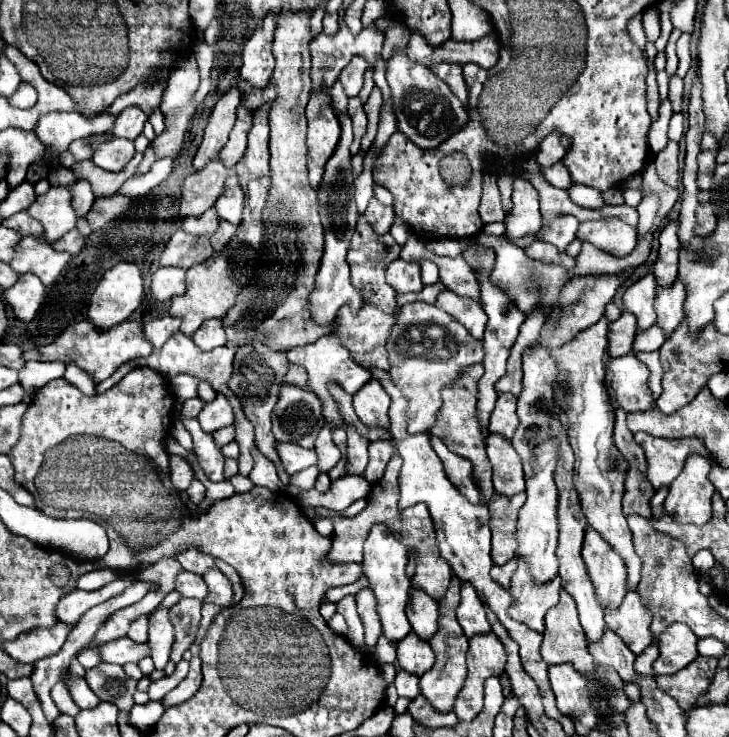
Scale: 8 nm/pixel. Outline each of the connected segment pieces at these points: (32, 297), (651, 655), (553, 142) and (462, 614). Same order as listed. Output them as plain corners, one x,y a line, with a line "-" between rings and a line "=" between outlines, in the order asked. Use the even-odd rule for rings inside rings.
21,274
19,280
5,290
5,300
11,304
17,318
29,322
35,318
45,296
45,286
33,274
=
651,644
649,648
645,648
645,650
637,656
637,660
635,660
635,670
637,670
637,674
653,676
651,664
657,660
657,658
655,658
655,648
657,648
657,644
=
553,132
553,134
545,136
545,140
539,146
539,164
541,166
553,166
563,156
565,156
565,148
563,148
563,144
559,140
559,134
=
469,584
461,586
461,604
457,606
457,620
467,638
491,632
483,602
477,598
477,592

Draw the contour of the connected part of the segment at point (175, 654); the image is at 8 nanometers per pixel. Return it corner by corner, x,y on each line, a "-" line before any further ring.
181,598
171,608
171,618
175,624
175,644
171,650
171,662
181,662
183,652
193,644
199,620
201,620
201,602
193,598

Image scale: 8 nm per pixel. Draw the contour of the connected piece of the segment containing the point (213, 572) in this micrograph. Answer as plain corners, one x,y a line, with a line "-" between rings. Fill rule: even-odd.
211,568
203,574
205,584
209,586
209,598
205,598
205,602
213,602
221,608
227,608
233,604
233,590
229,586
229,580
221,574
221,570

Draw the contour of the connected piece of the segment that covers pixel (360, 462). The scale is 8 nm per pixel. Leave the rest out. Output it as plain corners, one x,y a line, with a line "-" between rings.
347,426
345,430
349,434
349,440
347,440
347,460
349,460
347,474
363,474
367,460
369,460
369,456
367,456
369,440
365,436
361,436
355,430
355,426

